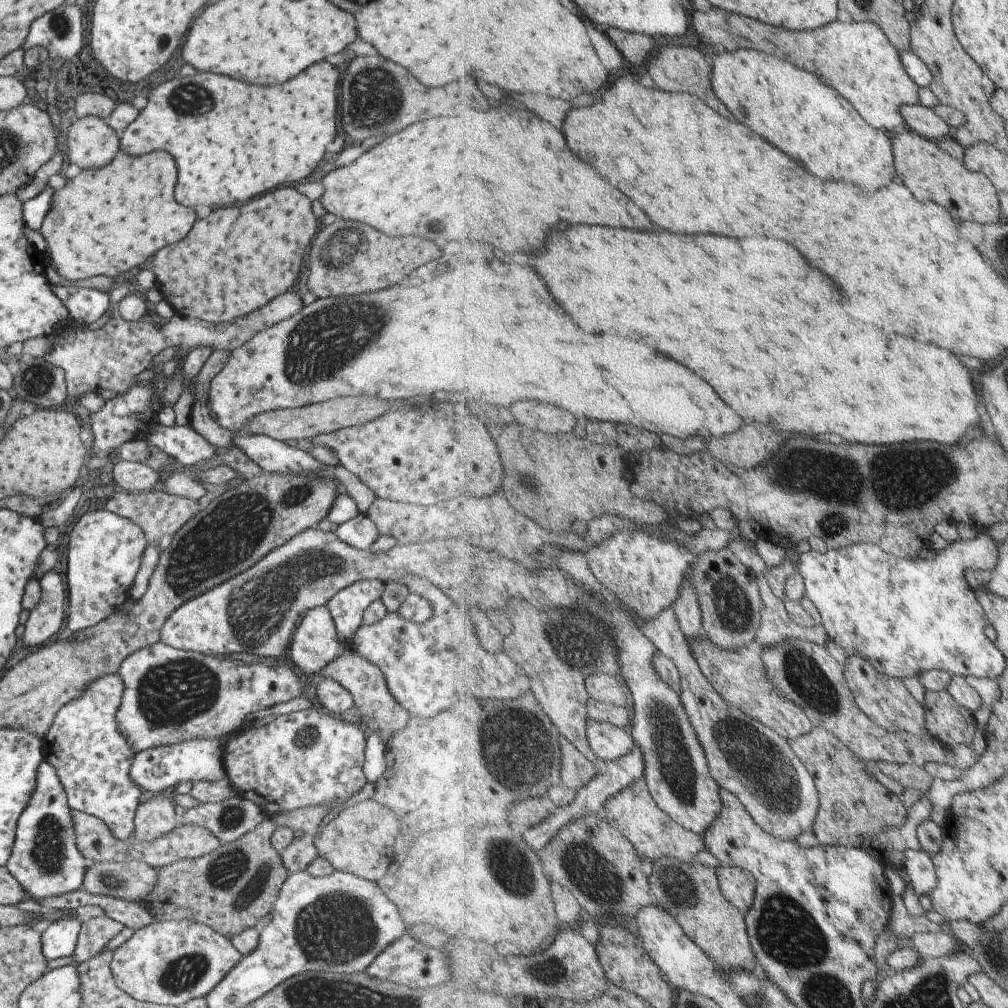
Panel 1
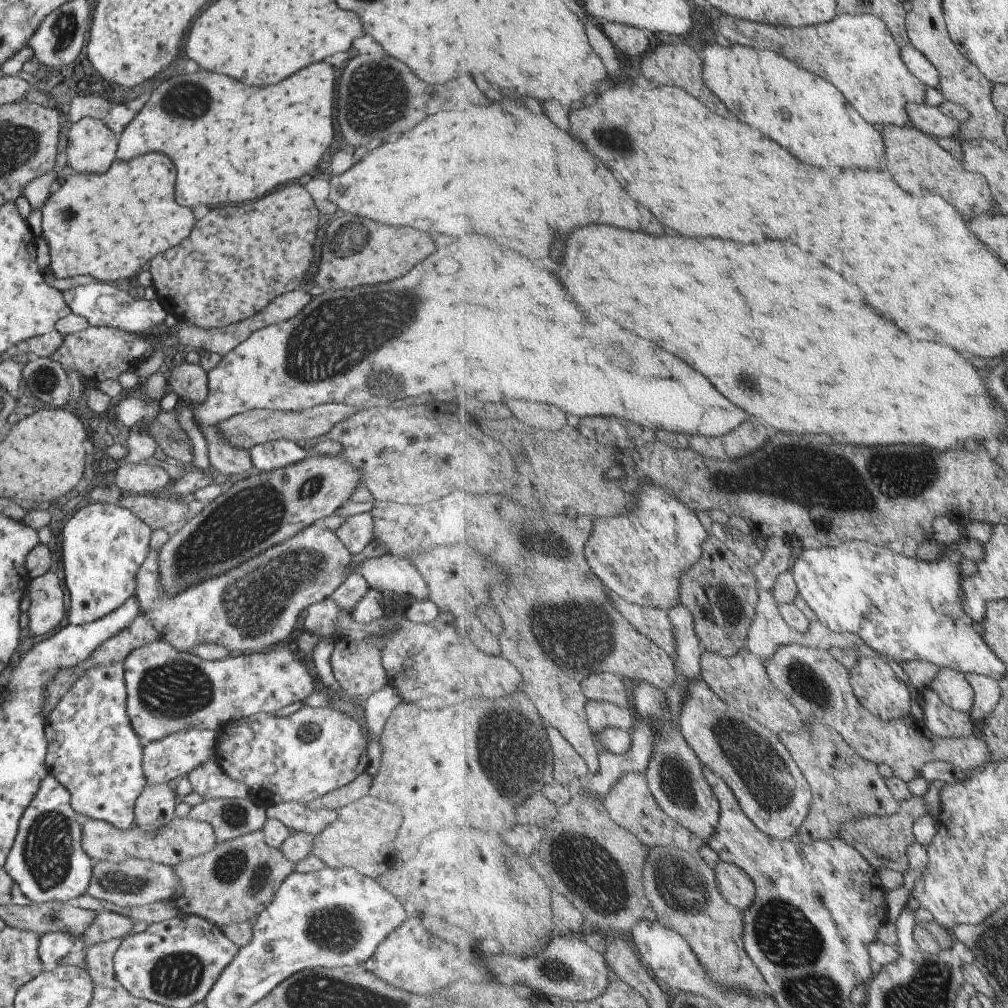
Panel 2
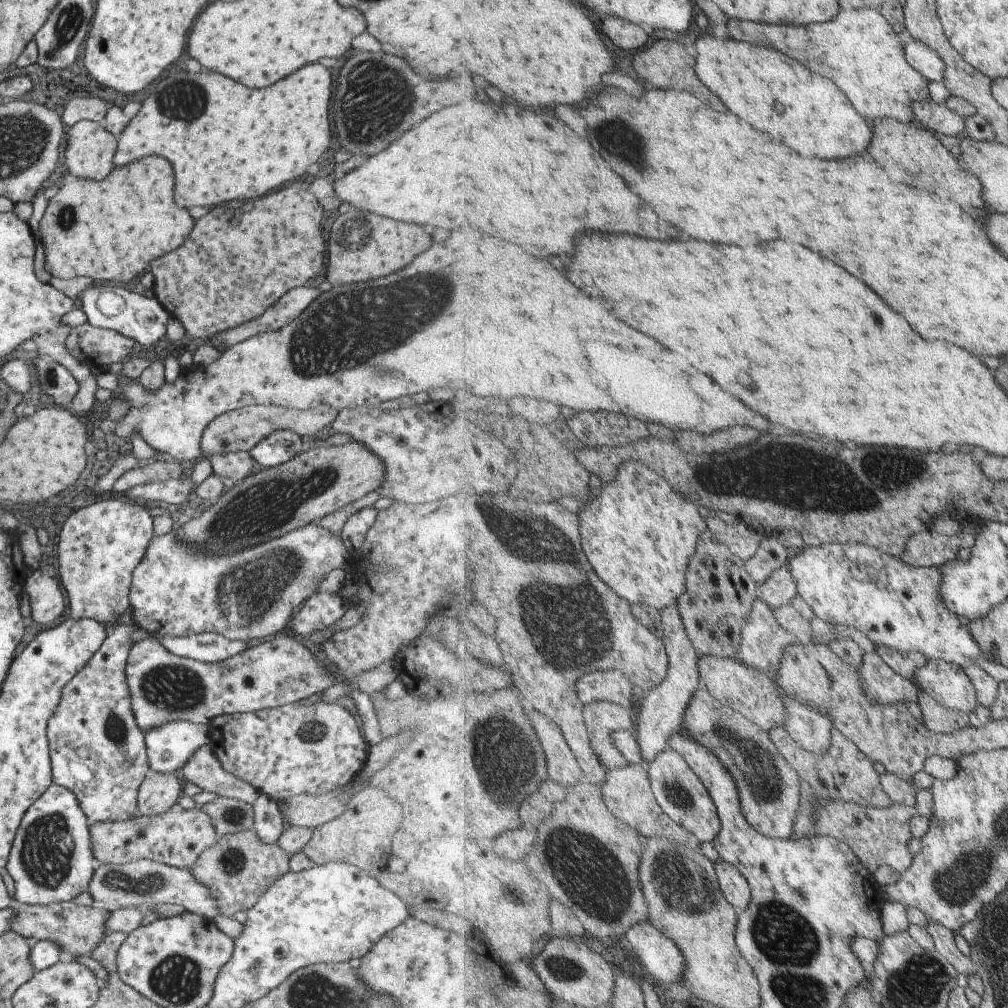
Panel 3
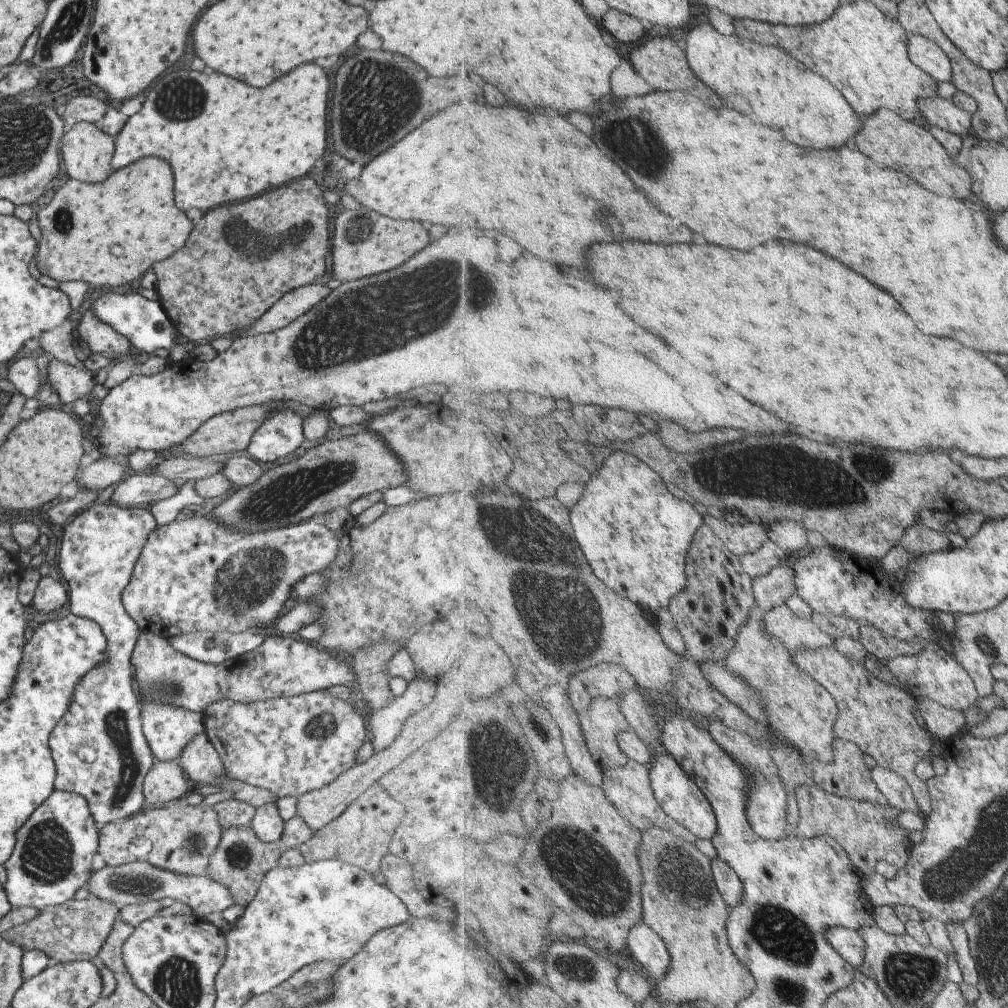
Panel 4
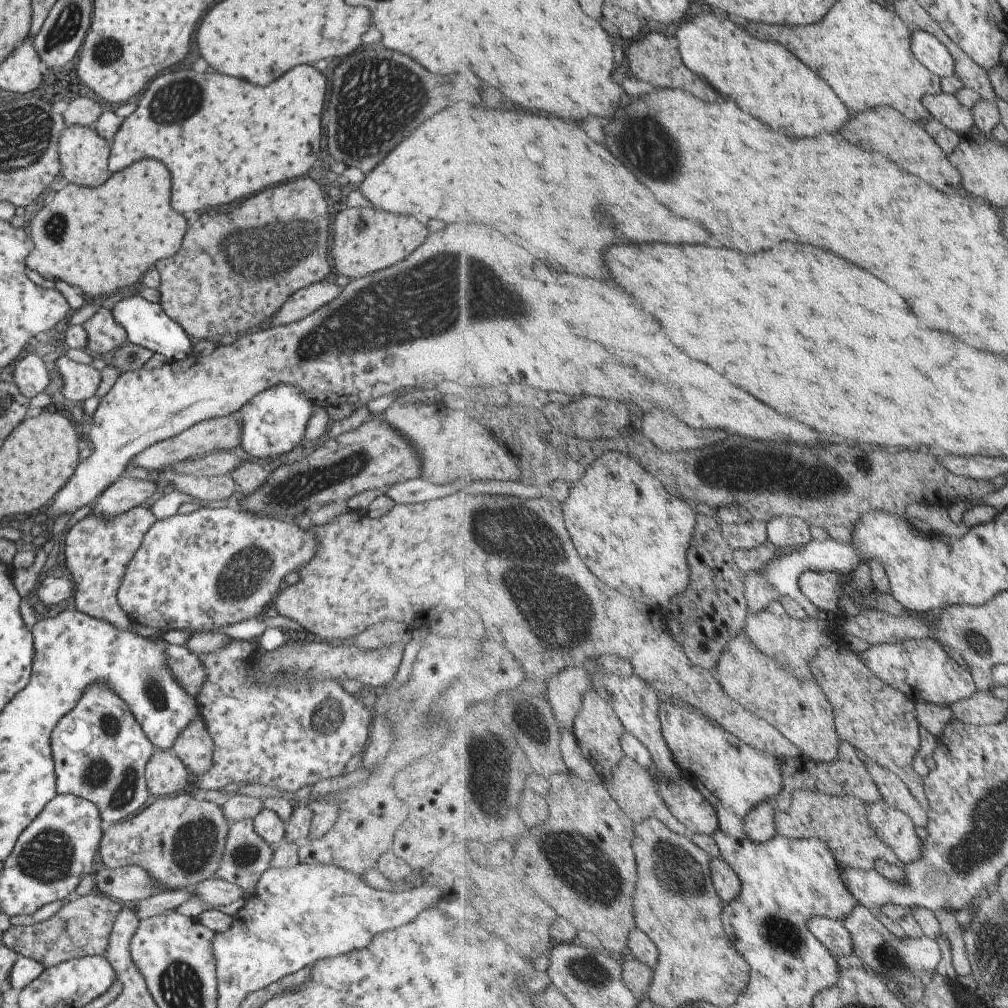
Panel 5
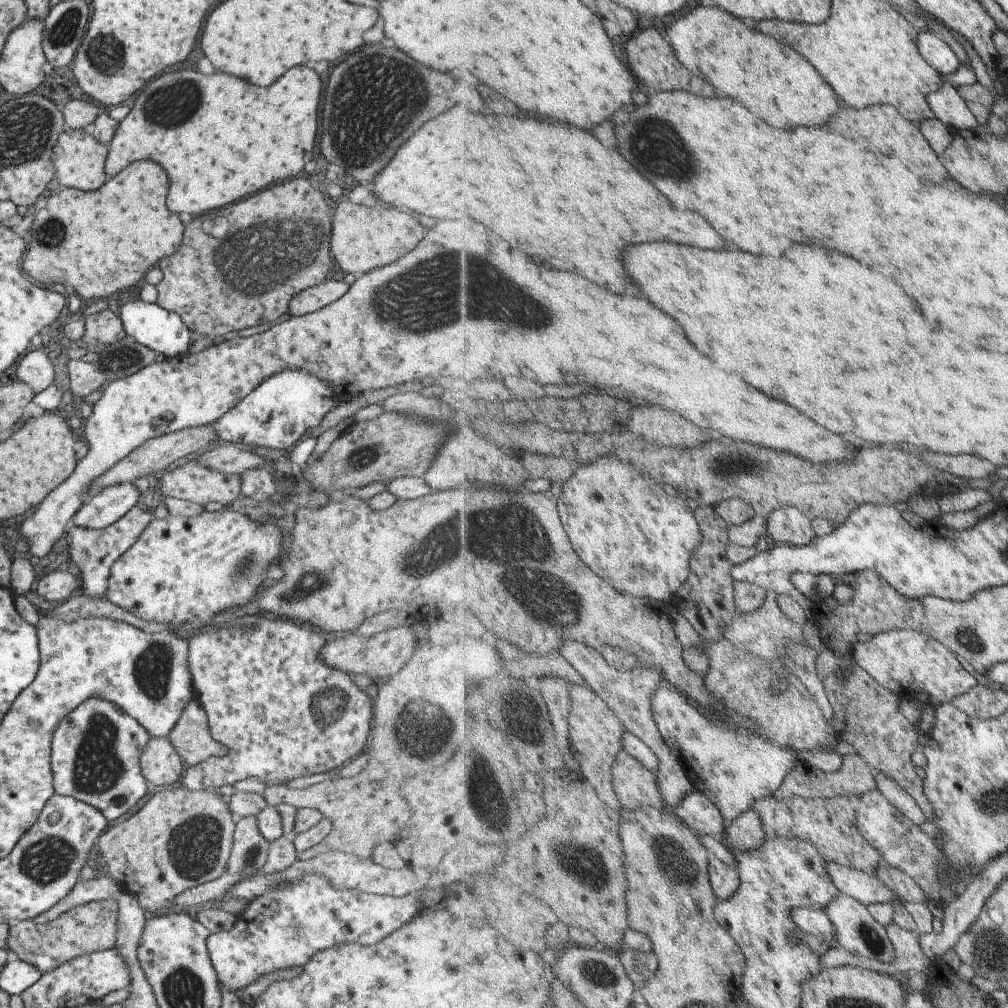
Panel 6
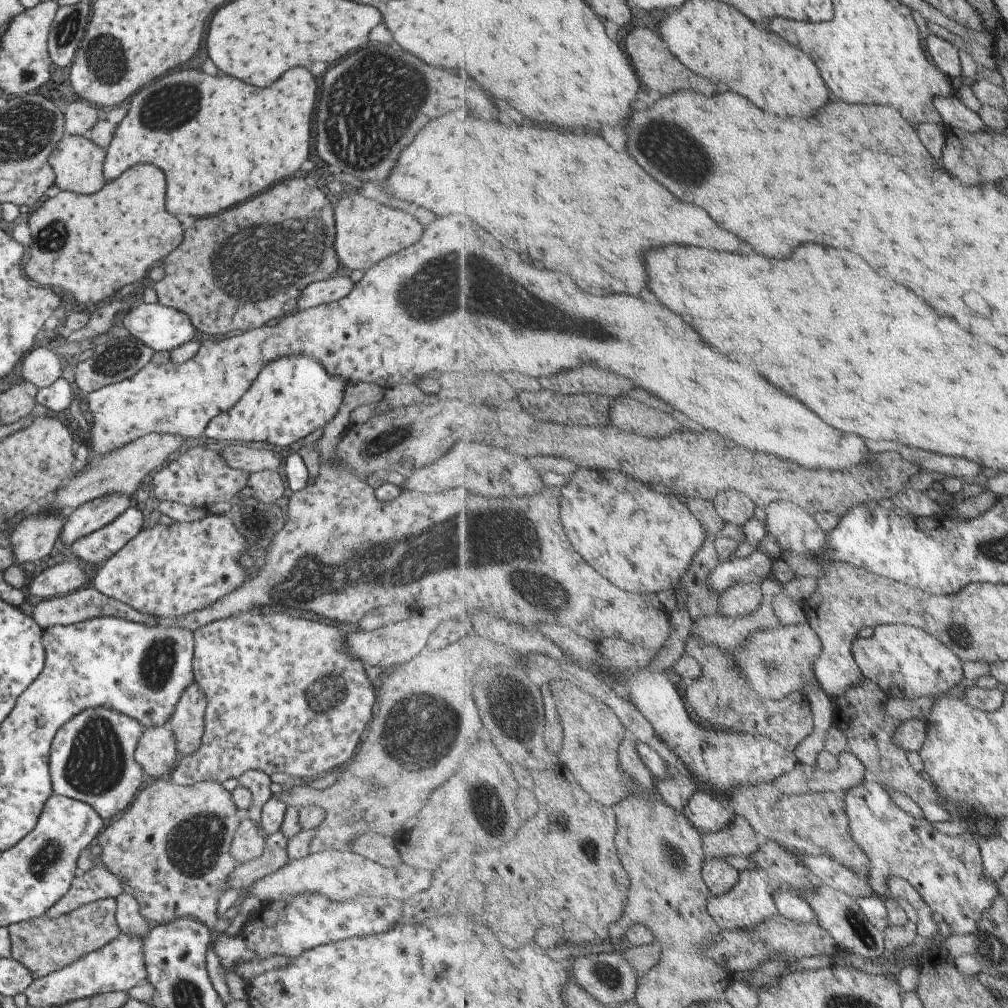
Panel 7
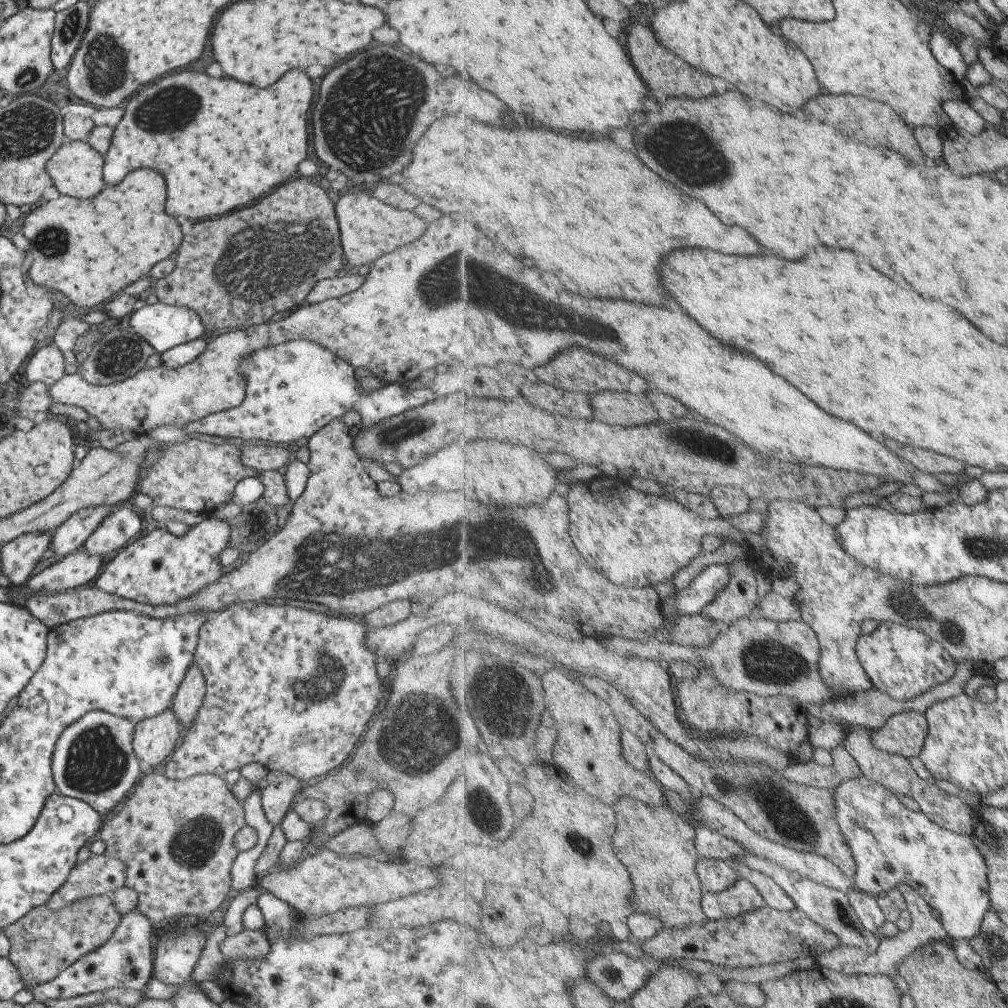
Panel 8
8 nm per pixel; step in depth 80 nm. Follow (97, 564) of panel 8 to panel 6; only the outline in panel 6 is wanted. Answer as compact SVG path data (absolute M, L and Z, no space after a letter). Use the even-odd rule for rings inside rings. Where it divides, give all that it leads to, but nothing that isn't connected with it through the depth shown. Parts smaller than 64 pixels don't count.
M54 569L54 571L45 574L38 582L36 588L37 594L49 600L49 602L65 601L67 596L70 596L71 592L77 588L78 575L73 570L60 571Z

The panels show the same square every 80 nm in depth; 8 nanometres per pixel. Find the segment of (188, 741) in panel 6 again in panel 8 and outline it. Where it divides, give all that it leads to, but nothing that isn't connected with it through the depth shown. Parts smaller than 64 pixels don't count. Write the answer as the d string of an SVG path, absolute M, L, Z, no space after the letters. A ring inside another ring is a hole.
M192 662L188 673L180 682L170 706L175 720L180 724L181 735L185 734L185 731L188 731L196 721L203 697L204 680L199 669Z

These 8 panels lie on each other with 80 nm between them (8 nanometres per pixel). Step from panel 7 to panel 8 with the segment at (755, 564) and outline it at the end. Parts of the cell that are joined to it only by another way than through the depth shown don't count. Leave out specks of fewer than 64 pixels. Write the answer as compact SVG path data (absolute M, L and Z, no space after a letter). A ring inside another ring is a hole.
M716 563L704 568L679 594L662 603L664 618L679 614L681 617L696 617L704 613L706 606L717 598L730 583L732 568L728 564Z

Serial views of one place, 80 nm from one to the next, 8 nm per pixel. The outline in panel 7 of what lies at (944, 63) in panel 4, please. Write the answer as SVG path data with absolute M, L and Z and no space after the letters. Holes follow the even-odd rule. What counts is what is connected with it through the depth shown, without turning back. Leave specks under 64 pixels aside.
M930 34L926 38L926 50L930 58L938 65L939 69L946 72L952 80L962 80L962 62L960 53L951 42Z

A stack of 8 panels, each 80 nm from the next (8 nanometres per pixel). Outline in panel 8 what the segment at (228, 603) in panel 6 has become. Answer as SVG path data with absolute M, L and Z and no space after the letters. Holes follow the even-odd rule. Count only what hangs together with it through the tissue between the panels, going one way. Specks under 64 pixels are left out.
M206 517L205 520L190 526L182 536L174 536L162 525L154 525L152 529L141 533L137 540L126 544L109 562L105 562L94 579L95 586L103 592L129 599L130 601L162 607L174 605L182 600L196 595L201 589L214 583L227 569L219 563L219 552L228 546L231 536L231 527L226 521Z

